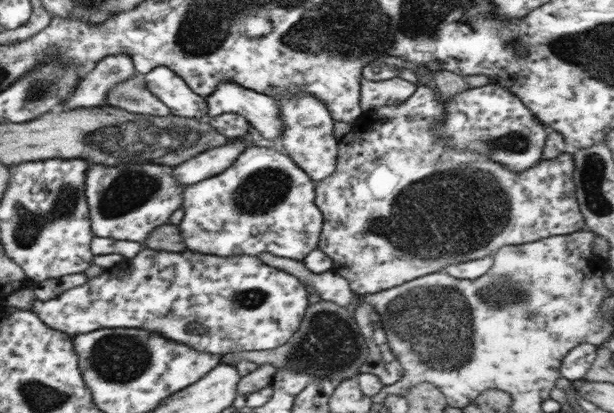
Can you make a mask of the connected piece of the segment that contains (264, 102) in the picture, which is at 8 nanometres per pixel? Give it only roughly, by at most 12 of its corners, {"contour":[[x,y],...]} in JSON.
{"contour":[[226,82],[207,119],[239,114],[270,143],[285,130],[275,97]]}

